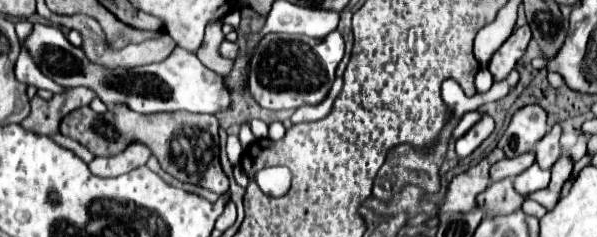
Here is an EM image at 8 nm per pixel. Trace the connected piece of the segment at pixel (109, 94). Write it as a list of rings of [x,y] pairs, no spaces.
[[[33,25],[33,33],[23,41],[27,53],[39,65],[41,73],[53,79],[61,87],[85,85],[97,93],[105,105],[125,103],[137,113],[159,113],[159,111],[191,111],[191,113],[221,113],[231,105],[231,93],[223,85],[223,75],[207,69],[195,53],[177,47],[165,61],[143,65],[135,69],[105,69],[91,63],[79,47],[73,47],[61,33],[51,25]]]

